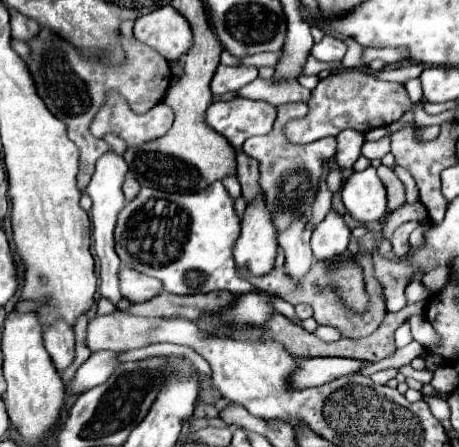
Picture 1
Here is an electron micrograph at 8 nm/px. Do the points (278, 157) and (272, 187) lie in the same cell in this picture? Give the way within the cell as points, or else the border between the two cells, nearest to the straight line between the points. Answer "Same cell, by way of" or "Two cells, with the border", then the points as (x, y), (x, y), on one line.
Same cell, by way of (277, 172)

